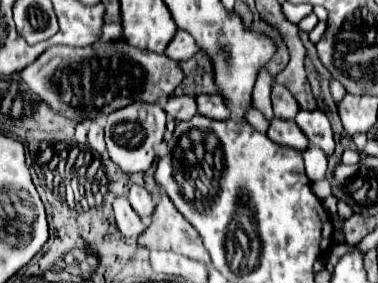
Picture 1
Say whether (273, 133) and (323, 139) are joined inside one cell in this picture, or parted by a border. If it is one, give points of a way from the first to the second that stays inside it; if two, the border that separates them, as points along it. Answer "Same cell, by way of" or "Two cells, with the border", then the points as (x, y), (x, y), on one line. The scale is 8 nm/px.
Two cells, with the border (295, 120), (295, 123), (297, 123), (297, 125), (299, 125), (299, 127), (305, 132), (307, 139), (309, 139), (310, 145)

